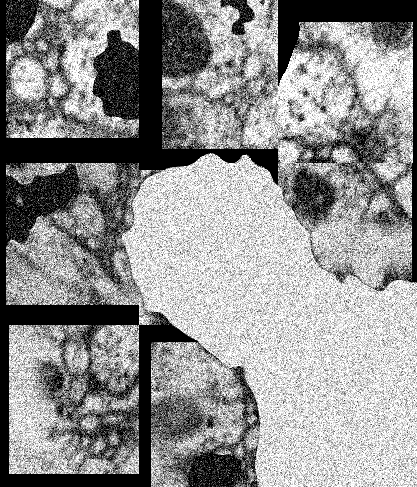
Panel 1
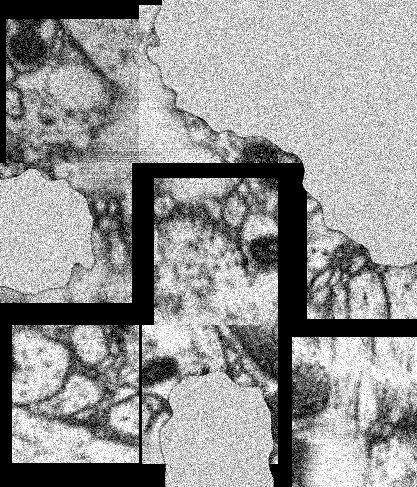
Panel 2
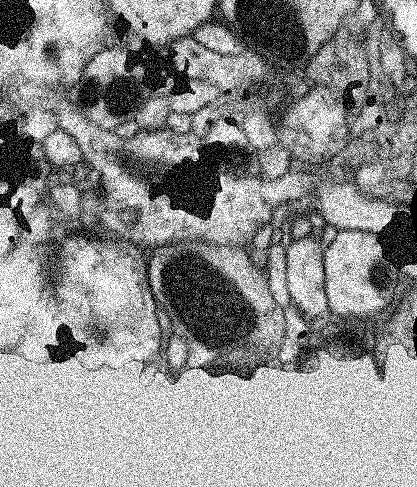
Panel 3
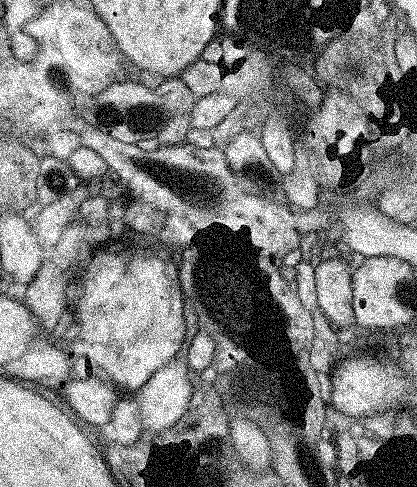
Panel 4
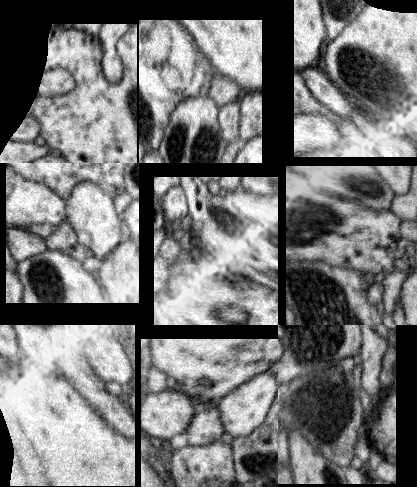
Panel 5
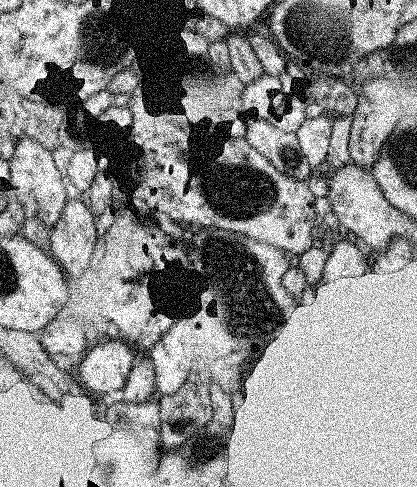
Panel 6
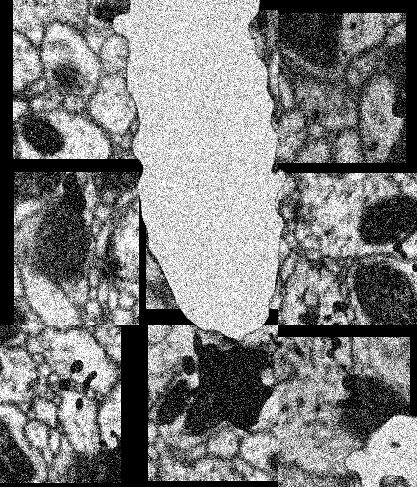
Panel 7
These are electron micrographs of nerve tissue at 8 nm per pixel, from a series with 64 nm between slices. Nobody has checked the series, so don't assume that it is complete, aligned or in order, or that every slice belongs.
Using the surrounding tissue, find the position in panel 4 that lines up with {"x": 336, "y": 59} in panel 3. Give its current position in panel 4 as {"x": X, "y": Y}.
{"x": 349, "y": 60}

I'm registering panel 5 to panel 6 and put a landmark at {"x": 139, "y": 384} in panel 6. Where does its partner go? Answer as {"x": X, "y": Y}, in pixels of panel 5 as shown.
{"x": 209, "y": 428}

